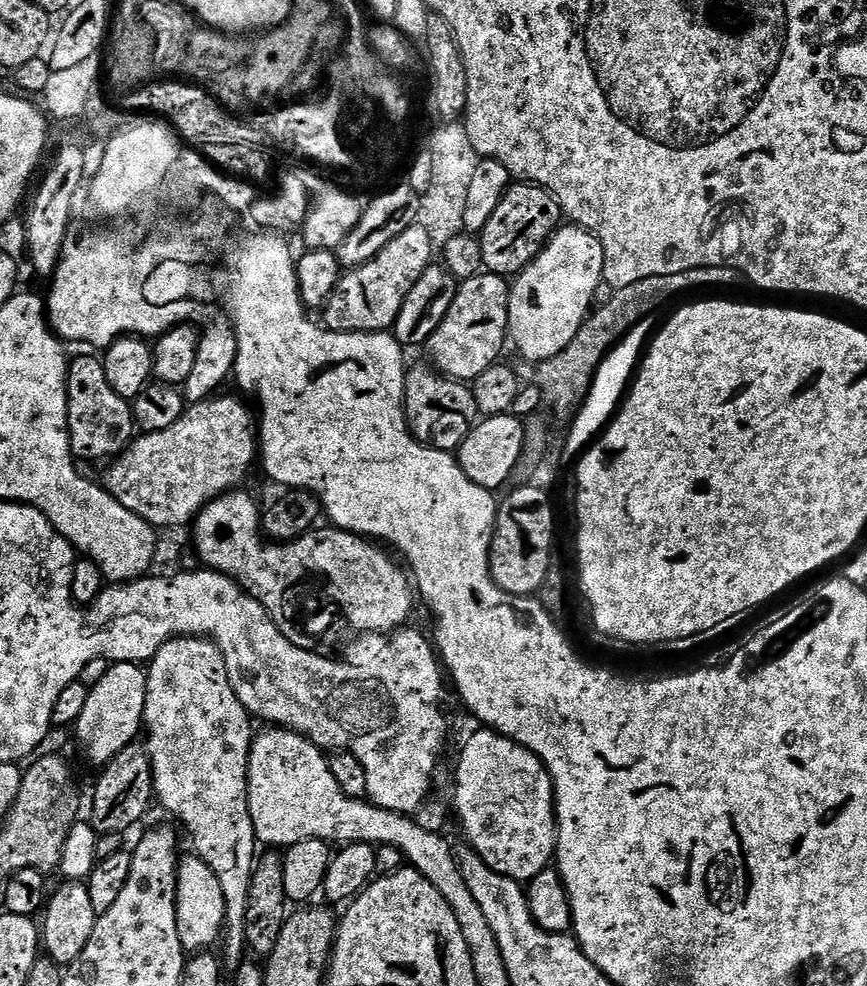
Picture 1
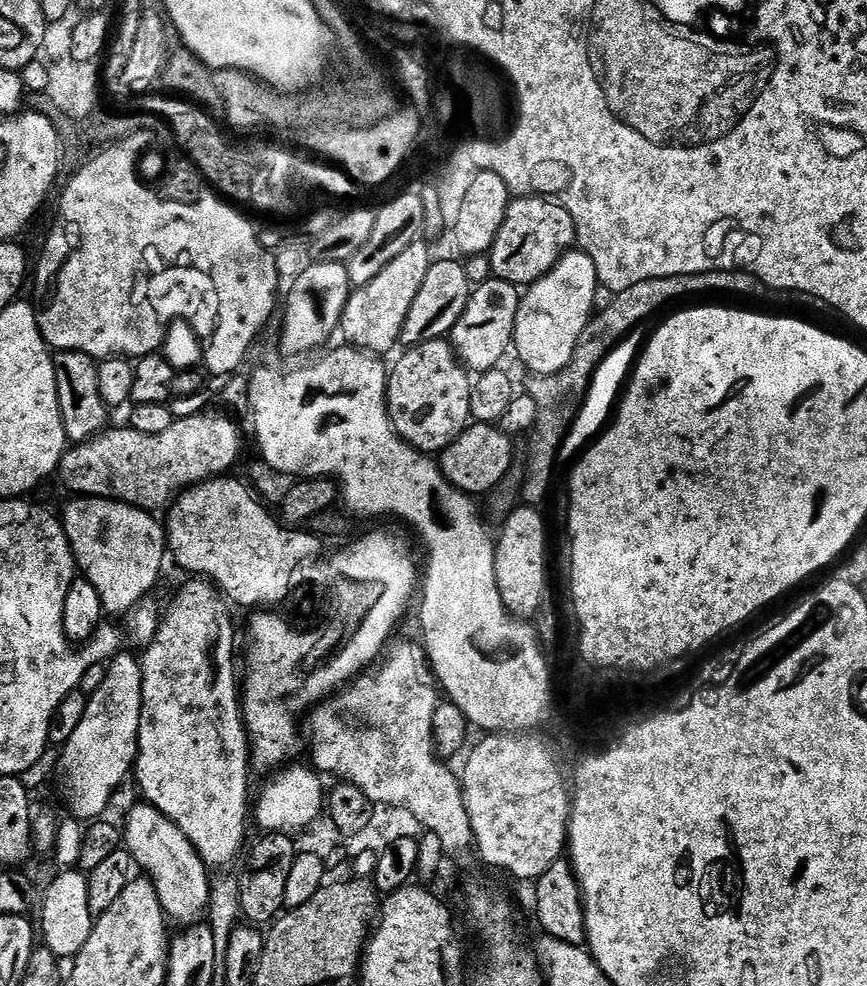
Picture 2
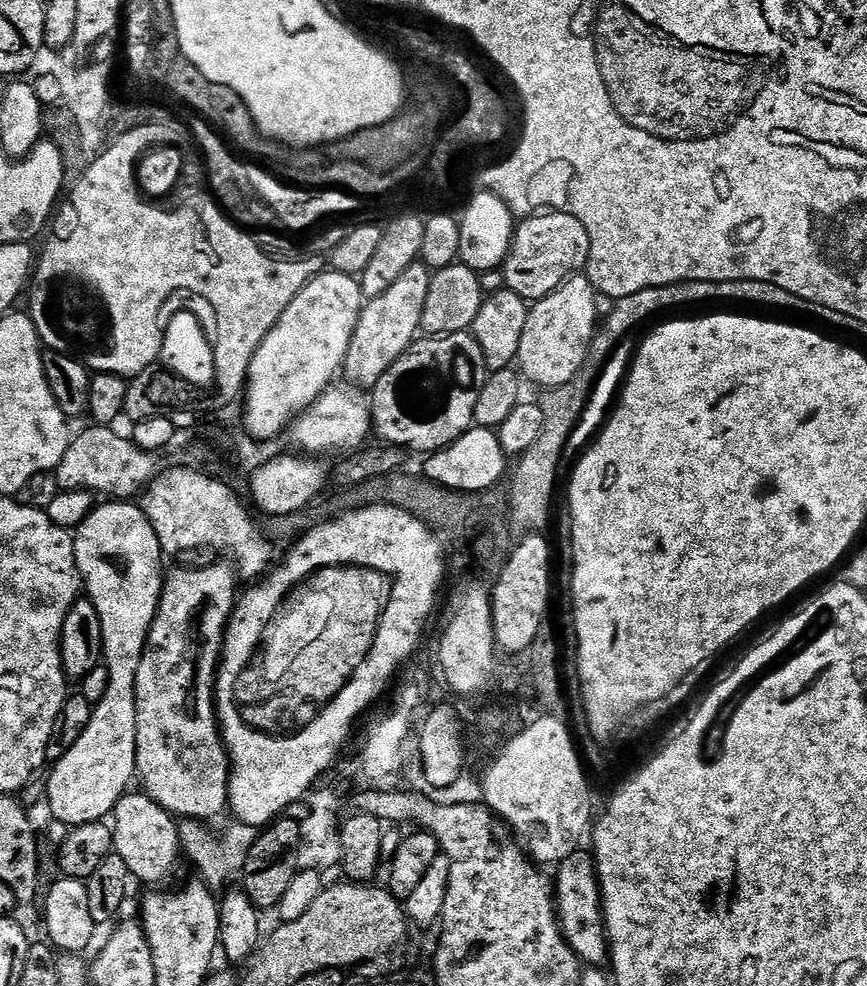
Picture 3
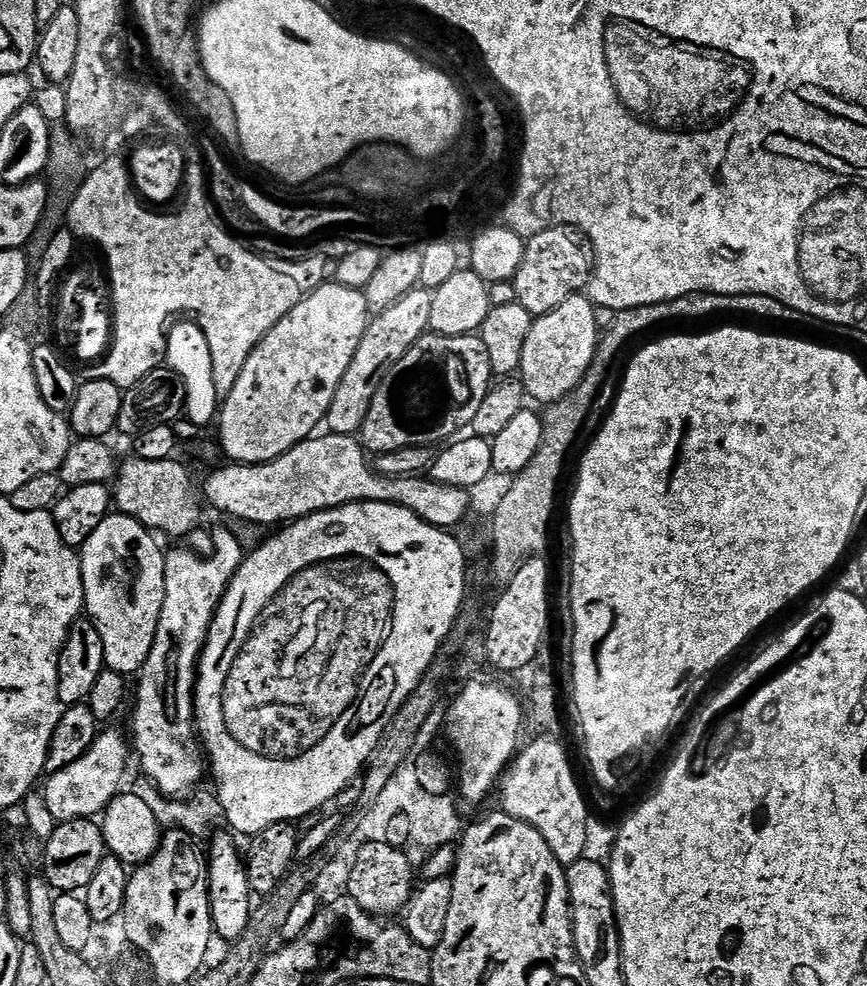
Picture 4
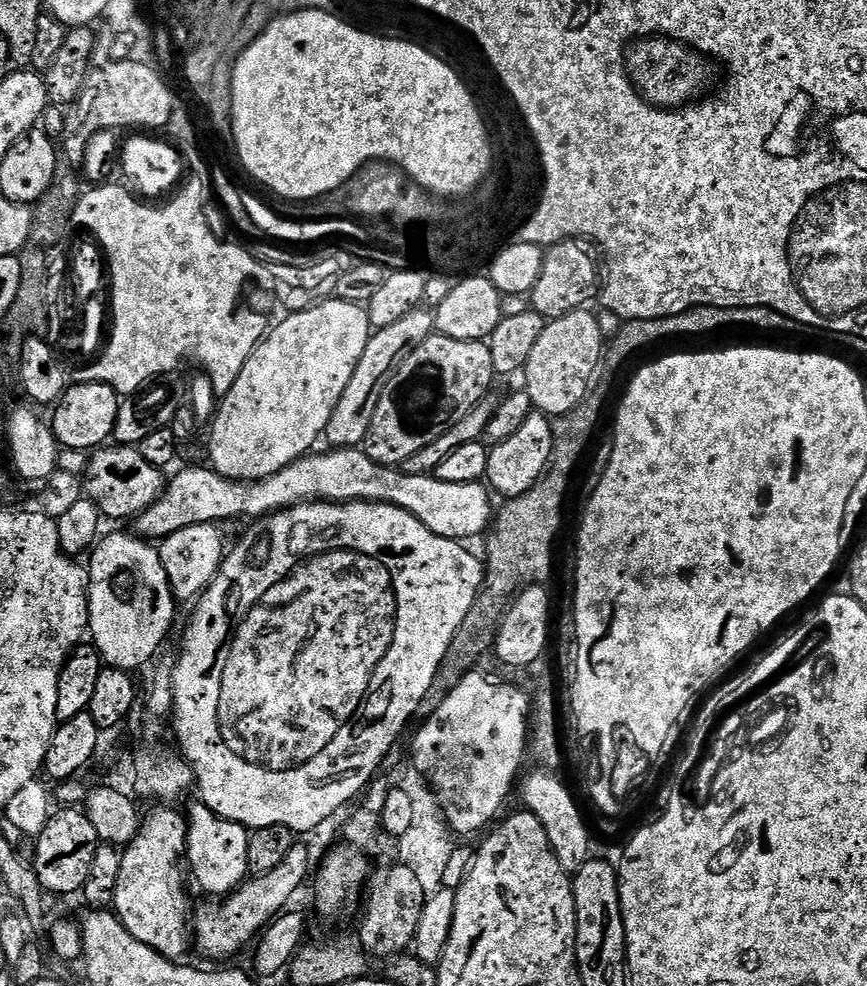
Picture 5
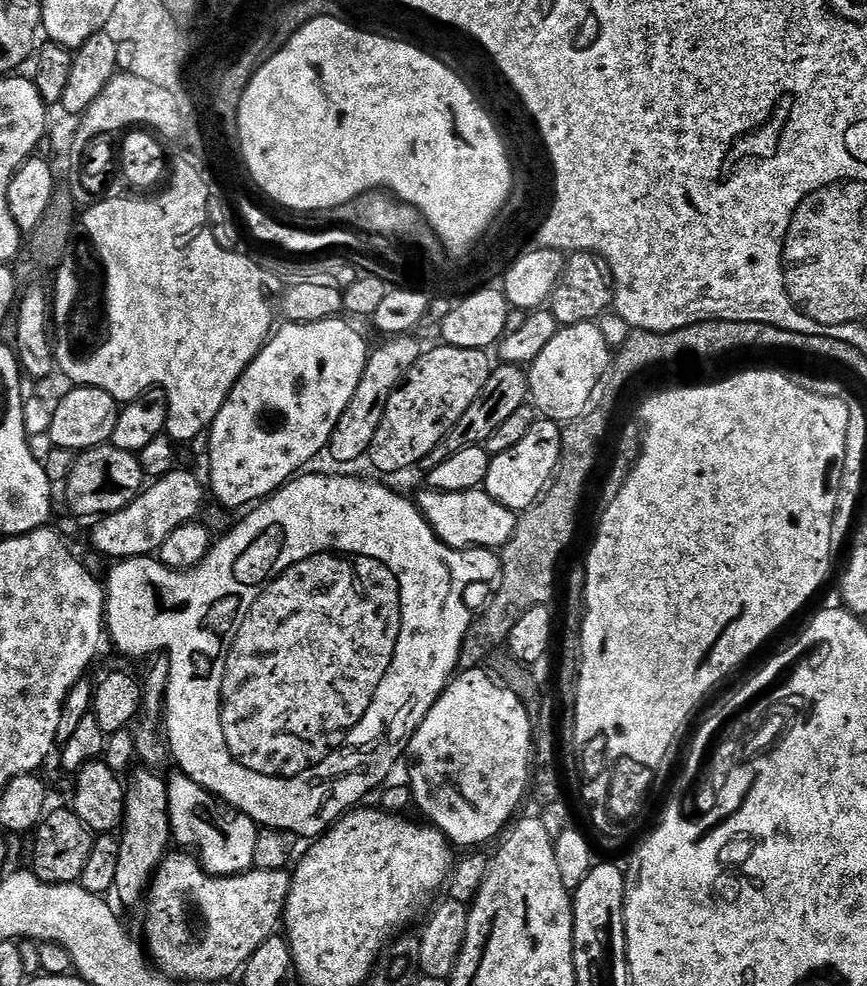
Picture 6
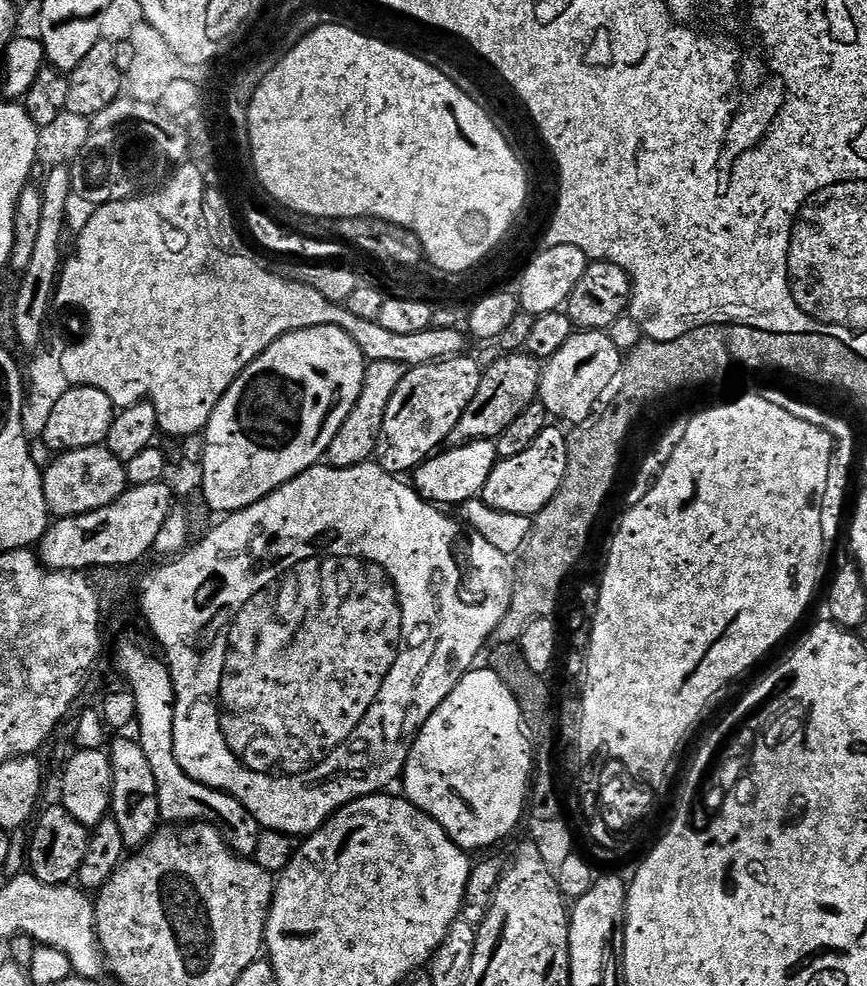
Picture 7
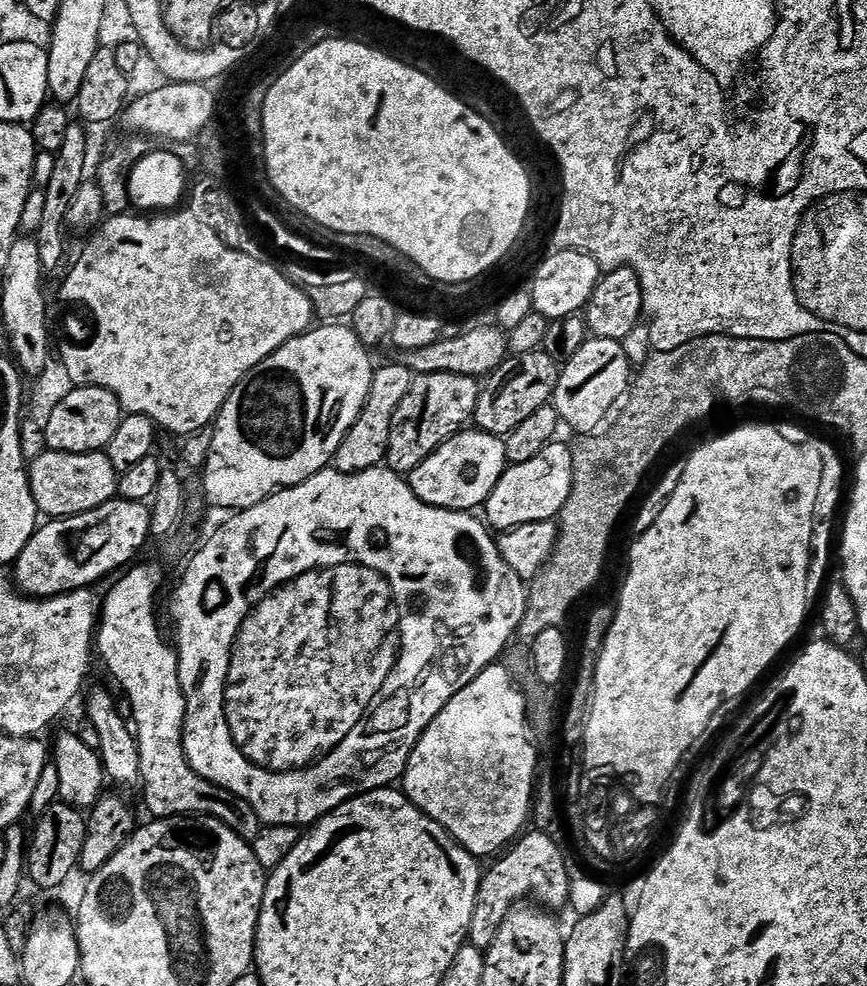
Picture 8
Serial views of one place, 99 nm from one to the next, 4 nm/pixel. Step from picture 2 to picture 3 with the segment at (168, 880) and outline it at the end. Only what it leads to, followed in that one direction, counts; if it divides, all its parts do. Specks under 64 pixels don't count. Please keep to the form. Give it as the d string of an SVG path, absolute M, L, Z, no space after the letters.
M125 794L117 802L110 817L112 829L112 846L115 855L126 862L129 873L136 876L148 886L160 886L172 872L176 859L182 856L177 821L171 812L167 812L158 802L154 802L146 794L131 796Z

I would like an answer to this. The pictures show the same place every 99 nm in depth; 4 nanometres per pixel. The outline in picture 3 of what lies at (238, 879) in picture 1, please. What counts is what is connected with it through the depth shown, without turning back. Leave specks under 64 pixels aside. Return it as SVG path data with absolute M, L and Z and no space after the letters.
M227 563L224 564L176 568L164 576L160 604L156 608L152 629L148 631L148 644L136 678L136 776L144 783L146 795L171 812L173 817L203 822L213 822L223 812L229 811L230 757L224 747L216 714L216 674L224 651L224 632L238 599L238 576Z

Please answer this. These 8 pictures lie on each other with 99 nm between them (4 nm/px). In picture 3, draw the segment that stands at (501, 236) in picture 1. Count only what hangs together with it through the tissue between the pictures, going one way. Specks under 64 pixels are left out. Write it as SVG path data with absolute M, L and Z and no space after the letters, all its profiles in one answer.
M544 210L534 216L525 216L515 225L512 245L502 265L504 287L529 302L541 300L554 294L554 290L558 290L572 276L583 273L587 269L589 258L590 234L586 234L586 226L582 226L574 214Z

